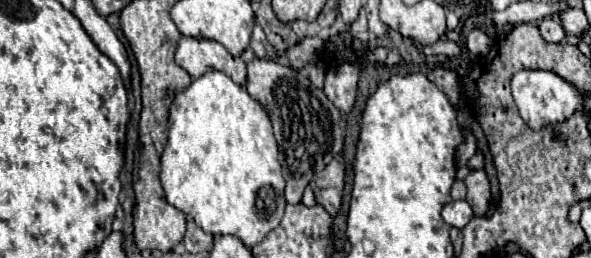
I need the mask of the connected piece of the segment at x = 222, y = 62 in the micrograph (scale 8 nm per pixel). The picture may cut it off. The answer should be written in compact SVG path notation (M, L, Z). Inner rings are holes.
M182 37L176 49L176 63L190 73L190 77L200 77L206 71L220 69L228 73L238 85L246 83L246 63L226 51L224 45L212 39Z

